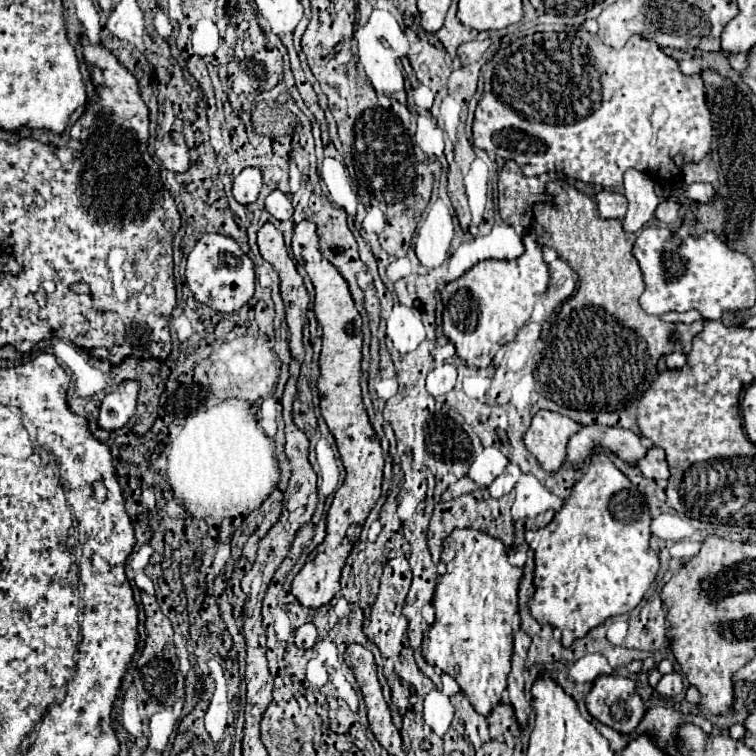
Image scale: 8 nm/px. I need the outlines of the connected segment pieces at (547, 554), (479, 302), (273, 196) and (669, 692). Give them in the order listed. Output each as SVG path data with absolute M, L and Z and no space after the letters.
M596 451L590 457L588 471L574 485L564 507L554 515L550 525L528 533L528 545L534 549L534 595L530 599L532 617L538 623L550 623L562 631L562 645L570 647L574 639L584 637L590 629L600 625L612 615L630 613L658 573L658 555L650 549L650 513L644 495L632 481L606 457Z
M534 229L524 235L524 253L512 261L486 259L476 263L462 277L450 281L442 291L444 335L454 343L456 353L468 365L488 367L496 351L514 339L514 333L530 319L532 307L548 287L548 265Z
M272 191L268 197L266 197L266 203L264 203L266 211L278 219L278 221L288 221L292 219L292 205L290 205L290 199L280 193L280 191Z
M674 671L674 673L664 675L664 677L658 681L656 691L658 691L660 695L664 695L664 697L672 697L672 695L682 693L682 691L684 691L684 683L682 683L680 673L676 673L676 671Z

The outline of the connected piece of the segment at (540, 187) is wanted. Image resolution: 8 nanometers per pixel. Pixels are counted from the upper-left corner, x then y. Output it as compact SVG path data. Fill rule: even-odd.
M508 161L504 169L498 175L498 207L500 207L500 217L504 223L512 225L518 235L526 233L532 225L532 205L536 201L548 201L546 195L546 181L540 177L526 177L522 175L520 167L514 161Z

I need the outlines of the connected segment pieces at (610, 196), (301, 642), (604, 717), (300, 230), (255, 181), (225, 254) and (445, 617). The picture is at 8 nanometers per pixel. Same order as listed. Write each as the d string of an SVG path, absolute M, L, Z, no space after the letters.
M600 191L596 195L596 199L598 199L598 209L600 209L602 219L624 219L626 209L628 209L628 201L622 193Z
M306 623L306 625L296 629L294 643L296 643L298 649L302 649L302 651L312 649L316 645L316 639L318 639L318 635L316 635L316 627L312 623Z
M620 675L598 677L586 695L586 707L594 719L620 733L634 731L646 713L644 701L636 693L636 681Z
M300 221L294 227L292 235L292 253L296 261L306 269L314 289L316 289L316 319L324 331L322 335L322 353L320 353L320 377L318 377L318 391L320 391L320 411L336 439L340 459L346 469L346 479L342 487L336 491L334 501L326 515L326 539L312 551L306 559L304 567L292 581L292 595L300 601L300 605L310 609L320 609L328 605L332 597L340 591L340 571L344 561L358 541L362 525L370 509L376 505L380 497L382 485L382 467L384 457L374 435L374 429L368 421L366 409L362 405L360 395L360 359L362 359L362 319L354 307L350 297L348 285L338 273L338 269L322 257L318 247L316 225L312 221Z
M246 167L236 179L232 187L232 195L240 205L254 203L262 187L262 171L256 167Z
M208 233L204 235L196 247L188 255L186 265L186 281L194 297L220 313L234 313L242 305L246 305L254 295L254 265L248 255L240 249L240 245L226 235Z
M458 529L450 533L446 547L442 547L442 563L446 565L446 573L440 575L434 591L432 605L436 607L436 621L430 627L430 635L422 643L424 659L432 667L438 667L440 671L452 675L458 681L460 689L466 693L472 707L478 713L488 715L492 707L500 703L510 673L512 623L518 615L518 583L522 579L522 569L508 563L506 547L500 539L474 529Z

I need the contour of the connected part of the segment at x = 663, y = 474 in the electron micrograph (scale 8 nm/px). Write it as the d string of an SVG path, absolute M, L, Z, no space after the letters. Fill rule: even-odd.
M652 447L652 449L646 453L646 457L636 463L636 467L644 473L644 477L654 479L654 481L660 481L662 487L664 487L664 483L666 483L668 477L670 477L668 463L666 463L666 455L664 455L662 447Z

